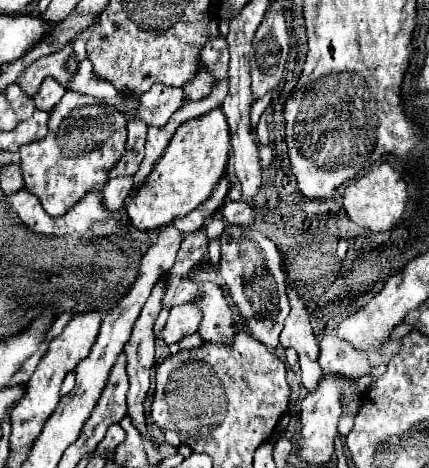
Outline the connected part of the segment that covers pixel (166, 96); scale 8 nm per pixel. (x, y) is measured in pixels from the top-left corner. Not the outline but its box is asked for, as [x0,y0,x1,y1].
[130,85,186,127]

